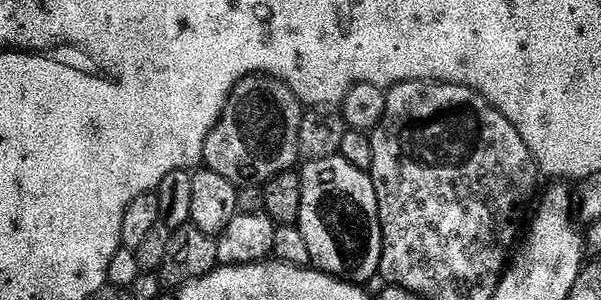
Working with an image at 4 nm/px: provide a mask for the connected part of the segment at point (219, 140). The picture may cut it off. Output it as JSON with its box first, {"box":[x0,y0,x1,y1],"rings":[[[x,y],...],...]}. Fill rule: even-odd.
{"box":[203,77,302,189],"rings":[[[267,77],[243,79],[226,101],[224,112],[206,137],[203,166],[226,177],[238,189],[263,188],[284,172],[291,172],[301,158],[298,129],[302,104],[283,83]]]}

